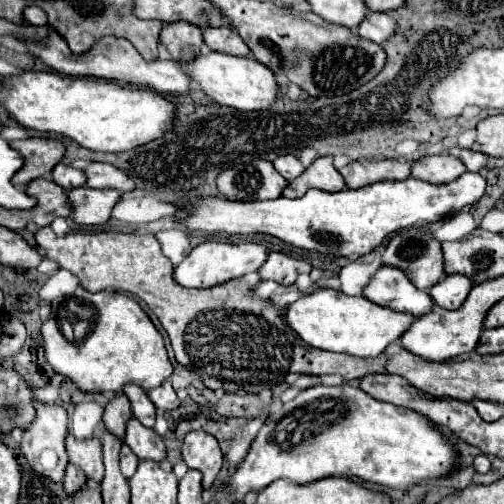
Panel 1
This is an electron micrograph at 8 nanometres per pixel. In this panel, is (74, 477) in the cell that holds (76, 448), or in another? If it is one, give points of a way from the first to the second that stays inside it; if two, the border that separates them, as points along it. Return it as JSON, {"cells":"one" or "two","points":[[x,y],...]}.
{"cells":"two","points":[[71,463],[78,465],[85,472],[85,475],[88,477],[88,480]]}

